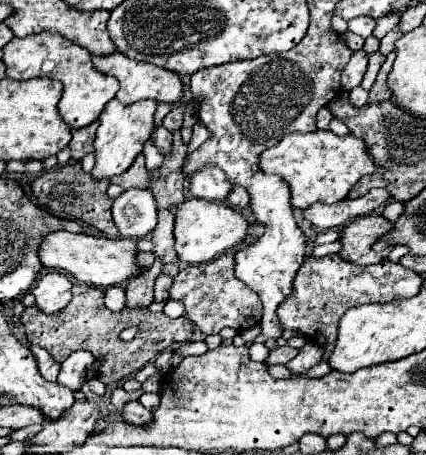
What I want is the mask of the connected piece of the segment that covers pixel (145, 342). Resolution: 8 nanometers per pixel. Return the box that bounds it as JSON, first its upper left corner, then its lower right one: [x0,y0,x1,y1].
[19,285,193,385]

